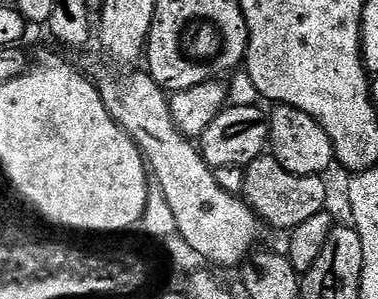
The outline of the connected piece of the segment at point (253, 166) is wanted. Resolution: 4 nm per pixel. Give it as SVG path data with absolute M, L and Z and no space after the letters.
M264 155L253 159L245 167L245 187L242 196L252 211L258 215L260 222L267 224L268 221L275 229L290 231L305 223L305 219L313 219L313 215L324 212L328 208L327 185L323 180L322 176L293 175L293 171L285 171L285 167L281 167L281 163L273 155Z

